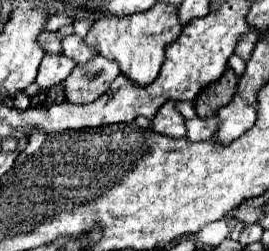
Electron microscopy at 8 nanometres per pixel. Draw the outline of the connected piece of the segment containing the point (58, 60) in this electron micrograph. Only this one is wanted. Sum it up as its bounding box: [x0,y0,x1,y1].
[35,55,75,89]

